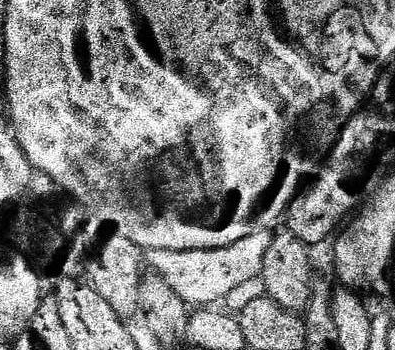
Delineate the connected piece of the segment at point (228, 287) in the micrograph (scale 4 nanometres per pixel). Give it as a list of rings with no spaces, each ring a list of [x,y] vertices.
[[[259,228],[255,234],[231,246],[215,250],[164,250],[153,255],[153,267],[190,308],[210,308],[234,294],[245,282],[259,277],[264,254],[269,250],[271,231]]]

